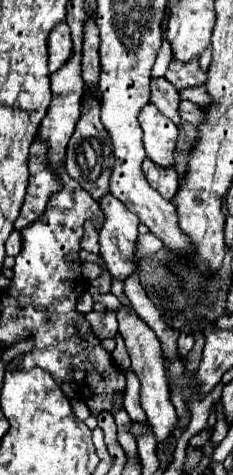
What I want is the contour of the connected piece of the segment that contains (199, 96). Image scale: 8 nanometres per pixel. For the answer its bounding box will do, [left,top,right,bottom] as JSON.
[179,86,211,106]

